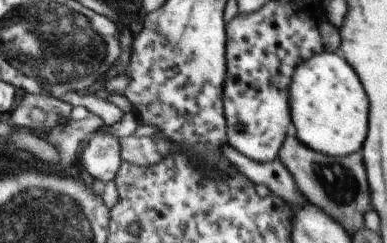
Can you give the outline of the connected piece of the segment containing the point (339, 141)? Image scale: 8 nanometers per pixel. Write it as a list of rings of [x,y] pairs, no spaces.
[[[337,52],[313,55],[294,70],[289,85],[292,129],[311,150],[324,155],[345,156],[361,150],[367,136],[367,94],[353,68]]]

